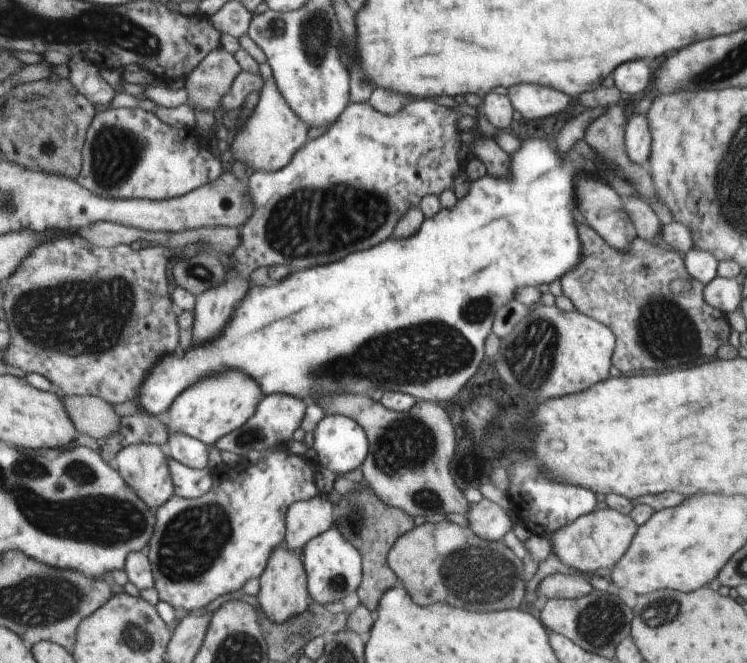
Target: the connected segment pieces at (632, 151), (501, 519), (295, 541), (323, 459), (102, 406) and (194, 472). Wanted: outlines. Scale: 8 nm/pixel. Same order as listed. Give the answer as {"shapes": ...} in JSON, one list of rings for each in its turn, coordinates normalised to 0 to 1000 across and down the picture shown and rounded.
{"shapes":[[[[865,173],[843,175],[837,193],[837,228],[841,238],[851,247],[865,247],[870,232],[870,201]]],[[[653,753],[641,754],[628,766],[628,775],[624,774],[624,784],[628,784],[628,798],[645,814],[649,816],[672,816],[675,805],[689,793],[689,780],[680,778],[676,768],[667,763]]],[[[436,745],[388,762],[382,775],[382,827],[395,834],[404,833],[416,811],[436,802],[444,793],[446,784],[446,760]]],[[[436,626],[422,647],[419,676],[423,679],[427,700],[444,709],[451,716],[448,722],[459,725],[461,715],[477,709],[479,703],[485,703],[487,692],[493,688],[494,667],[487,647],[474,633],[458,626]]],[[[80,593],[80,597],[84,600],[90,624],[94,627],[96,637],[99,637],[104,652],[118,655],[123,661],[147,661],[147,658],[153,658],[158,652],[162,627],[155,624],[151,611],[146,606],[123,596],[104,597]]],[[[224,688],[224,703],[236,747],[254,753],[273,745],[284,730],[282,713],[277,706],[256,707],[241,695]]]]}

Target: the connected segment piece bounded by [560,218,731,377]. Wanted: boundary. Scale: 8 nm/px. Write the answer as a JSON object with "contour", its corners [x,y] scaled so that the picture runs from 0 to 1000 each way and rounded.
{"contour":[[[768,329],[768,332],[771,332],[774,353],[779,356],[779,359],[776,359],[776,365],[779,365],[779,380],[776,380],[779,389],[776,389],[776,392],[779,392],[779,395],[776,395],[776,401],[774,401],[774,416],[771,416],[771,404],[766,404],[763,413],[758,413],[758,416],[752,419],[752,425],[750,425],[752,443],[763,449],[763,456],[768,459],[768,465],[771,465],[775,472],[806,487],[821,501],[823,507],[823,526],[818,544],[819,549],[833,561],[833,567],[846,567],[846,564],[854,561],[854,558],[889,558],[889,555],[905,555],[905,552],[910,552],[910,549],[924,549],[924,546],[929,546],[932,540],[945,540],[945,537],[957,535],[964,522],[975,519],[979,492],[973,478],[967,469],[952,463],[944,456],[942,431],[932,421],[922,419],[914,386],[910,386],[900,376],[889,373],[885,367],[871,367],[865,360],[858,360],[854,353],[845,362],[839,376],[827,377],[826,374],[814,371],[814,368],[803,359],[803,353],[798,353],[782,332],[774,332],[774,329]]]}

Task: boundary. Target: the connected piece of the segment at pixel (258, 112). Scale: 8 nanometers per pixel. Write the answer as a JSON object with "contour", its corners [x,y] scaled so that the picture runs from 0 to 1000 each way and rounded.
{"contour":[[[360,95],[347,97],[345,103],[352,121],[345,154],[325,192],[307,211],[313,241],[328,249],[331,264],[343,258],[367,259],[380,253],[410,214],[410,201],[414,196],[373,140]]]}

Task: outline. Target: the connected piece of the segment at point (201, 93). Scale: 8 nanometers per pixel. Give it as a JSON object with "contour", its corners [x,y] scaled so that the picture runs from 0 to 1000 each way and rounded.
{"contour":[[[300,72],[278,80],[253,112],[248,133],[253,139],[252,157],[258,163],[293,164],[297,143],[323,107],[313,83]]]}

